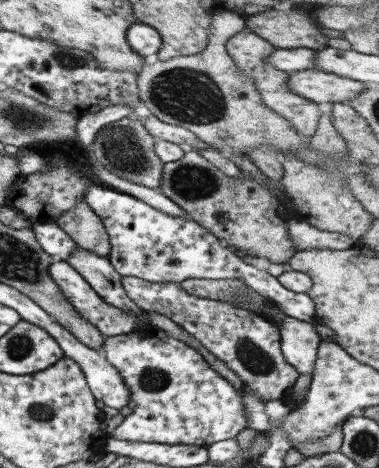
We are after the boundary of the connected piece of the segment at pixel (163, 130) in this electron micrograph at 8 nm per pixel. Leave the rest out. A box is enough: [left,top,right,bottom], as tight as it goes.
[138,114,212,149]

